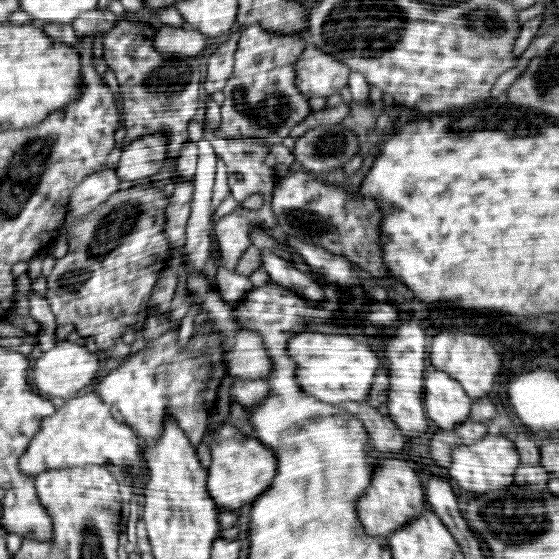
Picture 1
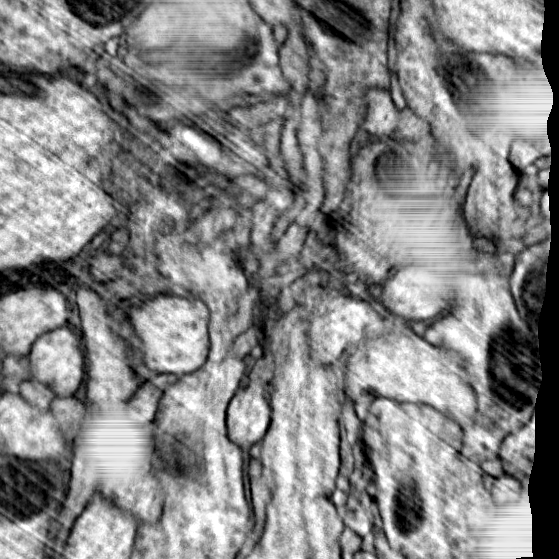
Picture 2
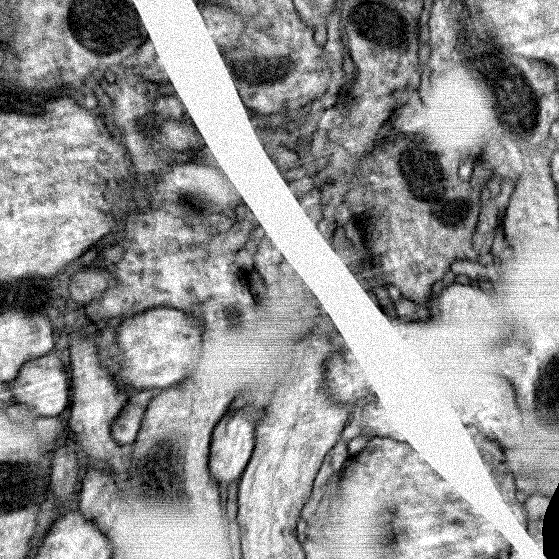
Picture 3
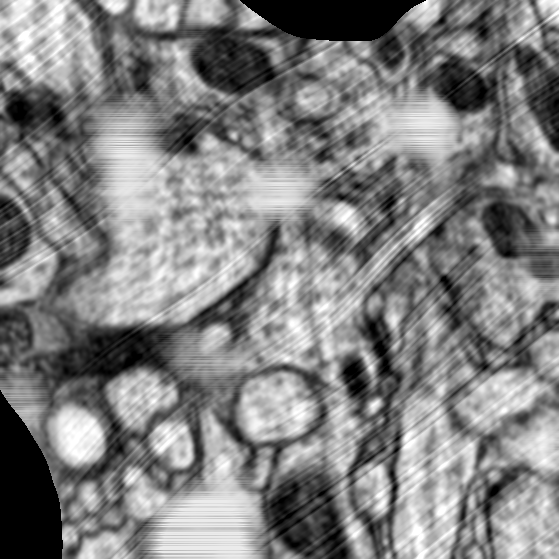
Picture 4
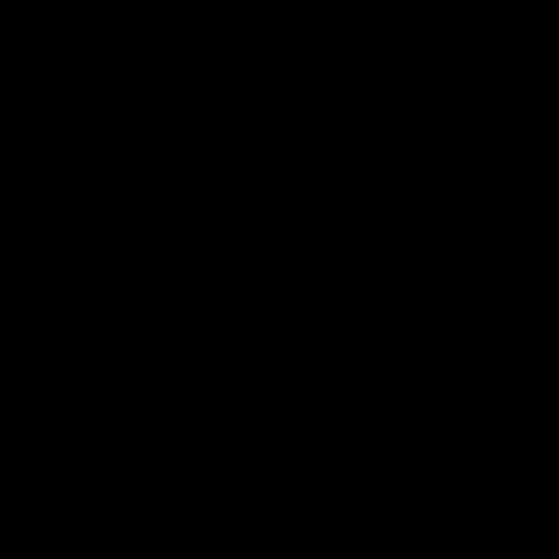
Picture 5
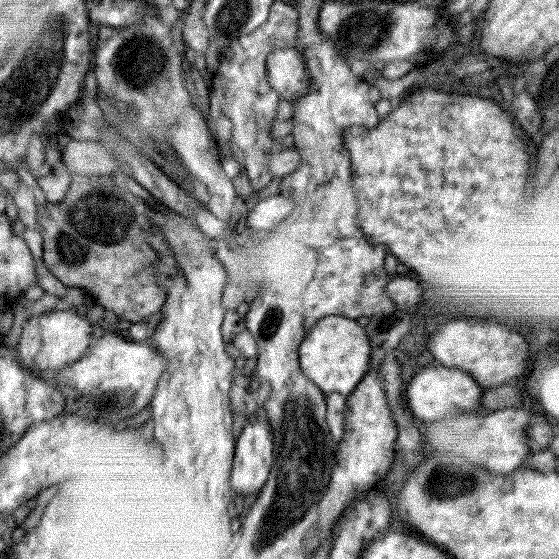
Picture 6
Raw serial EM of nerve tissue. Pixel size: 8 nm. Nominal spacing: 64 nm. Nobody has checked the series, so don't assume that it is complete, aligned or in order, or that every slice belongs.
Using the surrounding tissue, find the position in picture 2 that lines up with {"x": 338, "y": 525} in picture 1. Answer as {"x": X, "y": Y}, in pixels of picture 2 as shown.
{"x": 183, "y": 497}

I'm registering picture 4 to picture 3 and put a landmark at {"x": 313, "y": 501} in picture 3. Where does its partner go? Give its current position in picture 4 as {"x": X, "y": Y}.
{"x": 467, "y": 535}

